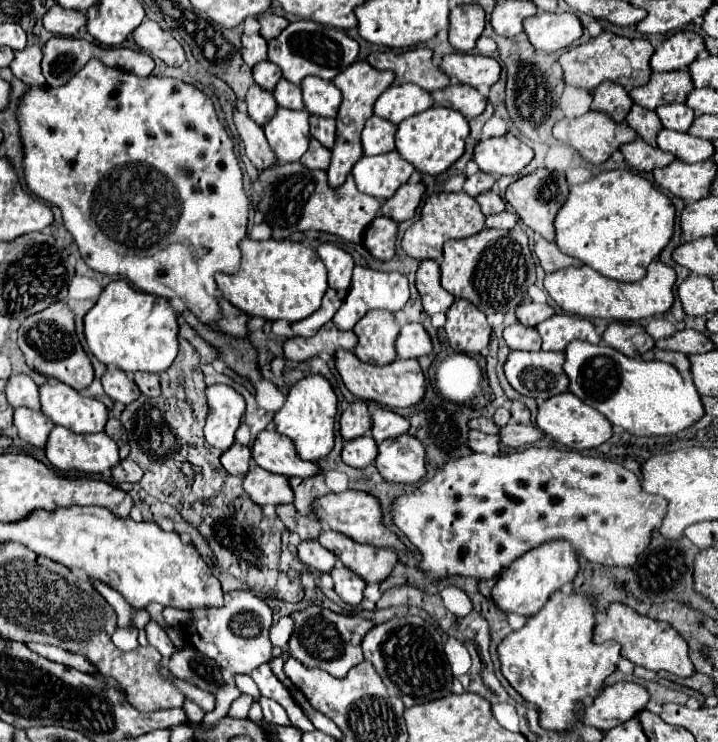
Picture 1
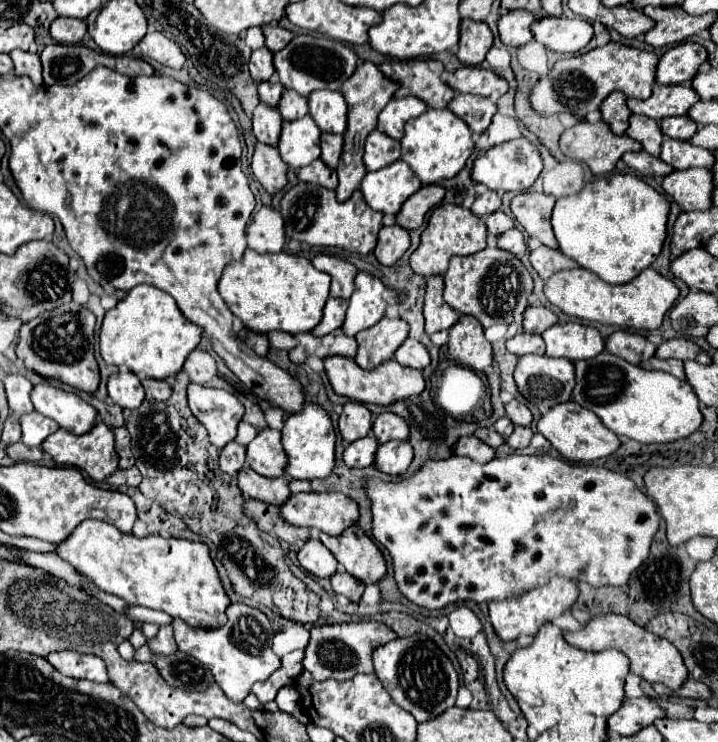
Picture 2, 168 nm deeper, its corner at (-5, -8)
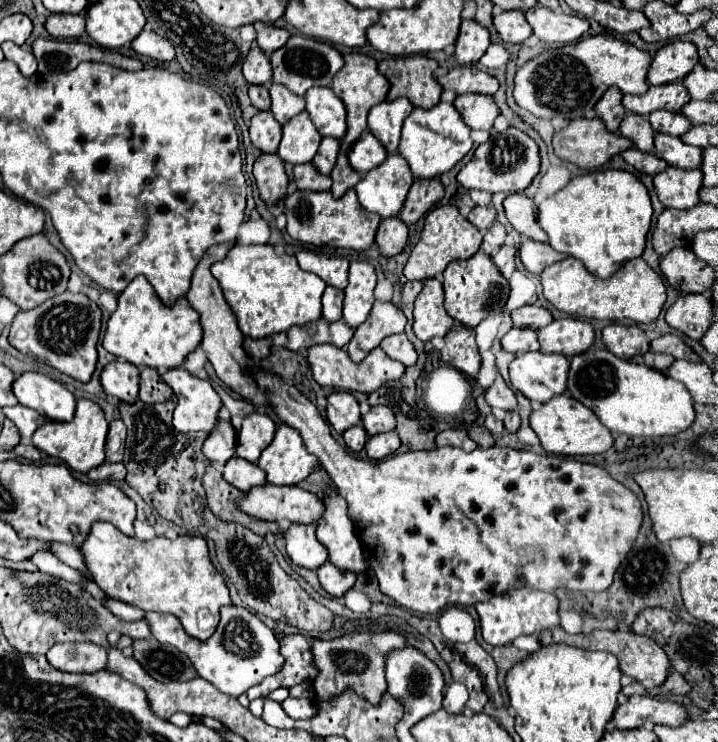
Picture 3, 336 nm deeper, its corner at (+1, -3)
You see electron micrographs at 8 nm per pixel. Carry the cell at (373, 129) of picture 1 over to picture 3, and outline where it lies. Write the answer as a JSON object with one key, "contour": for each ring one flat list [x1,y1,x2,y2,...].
{"contour":[[365,130,359,140,355,142,355,146,349,150,349,164,353,170,365,174,373,168,377,168,385,158,387,158,387,152,383,148,383,144,369,132]]}

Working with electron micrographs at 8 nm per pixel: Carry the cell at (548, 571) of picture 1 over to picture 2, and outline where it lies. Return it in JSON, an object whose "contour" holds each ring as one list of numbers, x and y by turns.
{"contour":[[551,577,551,581,543,587,535,587,523,595,507,597,503,601,491,601,489,603,489,619,495,627,495,633,503,641,511,641,511,639,517,639,519,633,535,635,543,623,559,617,565,609,569,609,575,603,577,597,579,597,579,589,577,589,575,581,571,581,567,577]]}

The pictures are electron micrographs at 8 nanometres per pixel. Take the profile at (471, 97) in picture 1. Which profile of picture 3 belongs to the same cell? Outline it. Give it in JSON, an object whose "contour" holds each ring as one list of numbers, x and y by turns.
{"contour":[[461,94,455,98,455,108,473,130,491,130,495,118,499,116,493,96,485,94]]}

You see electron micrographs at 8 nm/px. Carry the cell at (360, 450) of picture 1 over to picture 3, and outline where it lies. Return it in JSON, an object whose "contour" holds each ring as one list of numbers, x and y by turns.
{"contour":[[357,424,357,426,353,426,353,428,349,428,349,430,343,432,343,440,345,440,345,446,349,450,361,452,363,446,365,446,365,442,367,442,367,432,365,432,365,428,361,424]]}

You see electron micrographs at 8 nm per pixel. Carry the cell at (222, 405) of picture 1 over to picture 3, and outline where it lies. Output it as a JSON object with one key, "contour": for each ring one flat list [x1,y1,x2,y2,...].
{"contour":[[185,368,165,370,161,378,173,388,179,400,173,412,173,426,179,432,211,432,221,408,221,398,213,386]]}

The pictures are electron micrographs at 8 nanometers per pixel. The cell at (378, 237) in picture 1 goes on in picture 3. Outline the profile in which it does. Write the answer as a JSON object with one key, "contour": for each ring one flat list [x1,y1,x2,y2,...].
{"contour":[[395,216,395,218,381,220,375,242,377,242,381,254,391,258,391,256,397,256,405,248,407,236,409,236,407,224]]}

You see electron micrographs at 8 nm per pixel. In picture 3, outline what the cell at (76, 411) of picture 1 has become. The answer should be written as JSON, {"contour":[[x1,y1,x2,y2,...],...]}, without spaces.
{"contour":[[23,372,13,380,11,390,19,404,37,410,45,418,69,422,75,414,75,396,61,382,45,374]]}

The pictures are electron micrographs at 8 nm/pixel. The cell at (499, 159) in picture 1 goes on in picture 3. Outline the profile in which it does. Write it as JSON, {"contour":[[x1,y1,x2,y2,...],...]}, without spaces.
{"contour":[[507,128,505,132,491,132,491,138,485,144,479,144,473,152,473,158,457,174,457,180,467,190,485,190,485,192,505,192,515,194,523,192,539,172,539,148,531,136,519,128]]}

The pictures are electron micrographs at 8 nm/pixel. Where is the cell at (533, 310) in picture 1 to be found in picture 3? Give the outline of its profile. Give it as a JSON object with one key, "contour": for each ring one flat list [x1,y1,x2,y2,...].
{"contour":[[521,306,521,308,513,310,511,316,513,316,515,328,533,328,533,330,541,330,547,324,551,324,551,320,553,320,549,310,545,310,541,306]]}

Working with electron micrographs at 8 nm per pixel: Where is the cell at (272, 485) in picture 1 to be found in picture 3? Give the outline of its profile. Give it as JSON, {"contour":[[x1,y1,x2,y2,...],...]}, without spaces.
{"contour":[[233,456,227,460,227,464,223,468,223,478,243,492,267,482,265,472,257,464,251,464,239,456]]}

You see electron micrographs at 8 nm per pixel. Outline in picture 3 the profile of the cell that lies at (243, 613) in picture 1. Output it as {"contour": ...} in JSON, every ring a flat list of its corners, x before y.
{"contour":[[225,606,223,614,221,614,219,628,215,630,215,634,207,642,189,638,185,634,181,622,177,618,173,618,171,614,147,612,143,620,149,624,151,636,155,640,173,644,177,650,187,654,197,676,201,676,203,680,209,680,217,690,221,690,227,696,237,698,237,696,245,694,251,686,259,684,267,676,277,674,285,662,285,658,279,654,279,644,277,644,275,634,247,608]]}

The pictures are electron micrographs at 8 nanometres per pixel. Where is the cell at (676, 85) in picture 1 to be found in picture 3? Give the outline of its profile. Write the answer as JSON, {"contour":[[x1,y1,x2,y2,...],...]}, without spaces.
{"contour":[[681,82,673,84,663,84,663,86,651,86,643,96,635,94,625,94,623,96,623,106,629,112,647,116,655,110,669,110,669,112,679,112,683,104,687,104,689,92]]}

